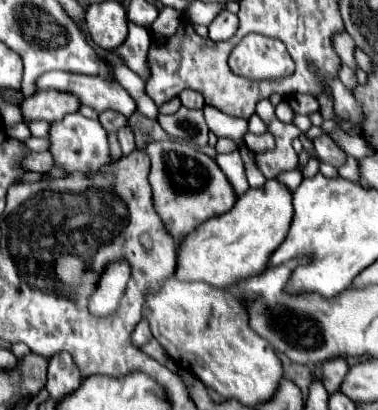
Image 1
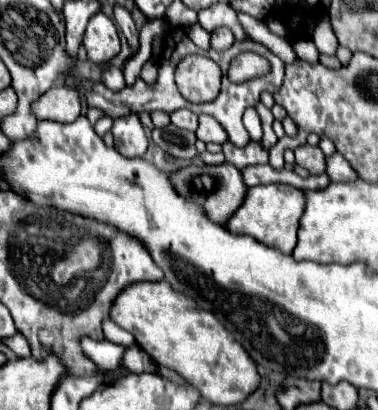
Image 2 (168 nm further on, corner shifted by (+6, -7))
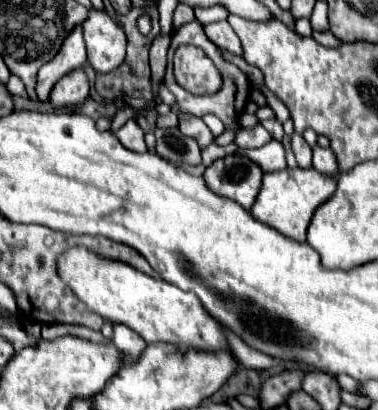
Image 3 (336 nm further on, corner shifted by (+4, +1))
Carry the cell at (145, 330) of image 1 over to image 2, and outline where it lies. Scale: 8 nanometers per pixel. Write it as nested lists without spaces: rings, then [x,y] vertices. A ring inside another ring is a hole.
[[[106,319],[103,322],[102,329],[105,339],[113,343],[120,344],[125,347],[130,346],[130,344],[134,344],[134,336],[132,336],[130,332],[120,328],[110,319]]]

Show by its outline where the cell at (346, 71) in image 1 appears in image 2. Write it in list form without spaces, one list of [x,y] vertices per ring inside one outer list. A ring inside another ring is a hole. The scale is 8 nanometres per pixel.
[[[300,38],[296,41],[292,43],[292,46],[301,60],[304,60],[310,64],[316,64],[319,62],[319,52],[312,40]]]

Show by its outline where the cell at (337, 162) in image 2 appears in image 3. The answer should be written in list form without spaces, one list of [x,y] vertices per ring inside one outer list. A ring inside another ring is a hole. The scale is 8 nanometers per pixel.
[[[314,146],[314,168],[322,172],[324,176],[336,176],[338,174],[338,158],[330,148]]]

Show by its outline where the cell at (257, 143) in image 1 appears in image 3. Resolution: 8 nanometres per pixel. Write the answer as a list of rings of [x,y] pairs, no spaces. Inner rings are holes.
[[[256,126],[256,128],[240,128],[236,132],[234,144],[240,148],[260,148],[260,146],[268,144],[270,140],[272,140],[272,136],[262,126]]]

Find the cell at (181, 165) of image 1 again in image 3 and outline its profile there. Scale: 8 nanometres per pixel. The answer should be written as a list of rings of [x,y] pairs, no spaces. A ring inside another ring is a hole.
[[[230,154],[226,158],[214,160],[206,168],[202,178],[212,192],[222,198],[234,200],[248,210],[258,196],[262,174],[264,172],[260,170],[260,166],[246,156]]]

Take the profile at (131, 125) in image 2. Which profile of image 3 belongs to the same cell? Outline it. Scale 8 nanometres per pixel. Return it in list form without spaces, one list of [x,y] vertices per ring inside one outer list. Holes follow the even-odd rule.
[[[130,118],[118,132],[116,138],[122,142],[122,146],[134,150],[134,152],[146,152],[146,142],[144,142],[144,130],[138,126],[134,118]]]

